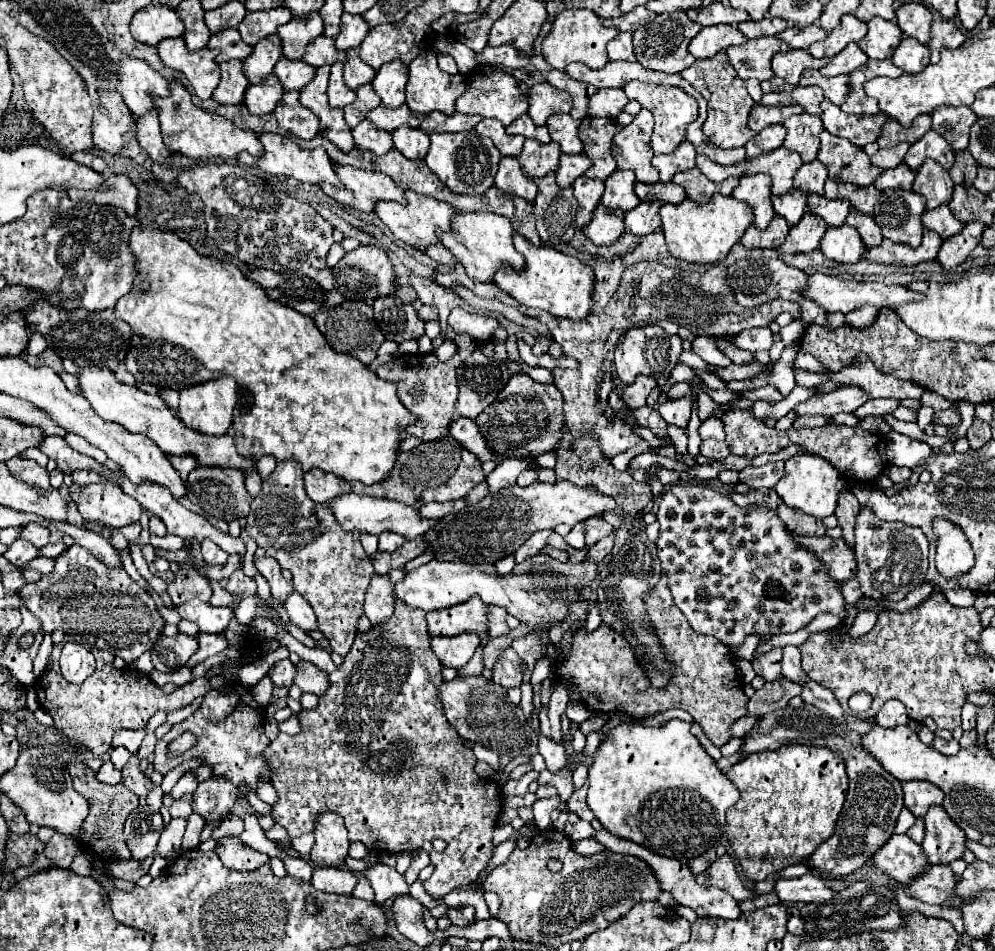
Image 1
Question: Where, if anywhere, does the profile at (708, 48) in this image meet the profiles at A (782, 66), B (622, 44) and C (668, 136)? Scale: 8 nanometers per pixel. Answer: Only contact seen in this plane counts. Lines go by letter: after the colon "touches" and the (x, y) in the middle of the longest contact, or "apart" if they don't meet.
A: apart
B: apart
C: apart

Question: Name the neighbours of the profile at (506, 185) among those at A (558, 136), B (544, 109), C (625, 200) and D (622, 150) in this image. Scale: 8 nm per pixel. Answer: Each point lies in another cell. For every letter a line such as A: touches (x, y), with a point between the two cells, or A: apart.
A: apart
B: apart
C: apart
D: apart

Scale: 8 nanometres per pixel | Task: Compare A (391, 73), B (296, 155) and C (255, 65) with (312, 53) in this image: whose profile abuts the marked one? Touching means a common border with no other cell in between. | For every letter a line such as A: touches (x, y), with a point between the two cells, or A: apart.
A: apart
B: apart
C: apart

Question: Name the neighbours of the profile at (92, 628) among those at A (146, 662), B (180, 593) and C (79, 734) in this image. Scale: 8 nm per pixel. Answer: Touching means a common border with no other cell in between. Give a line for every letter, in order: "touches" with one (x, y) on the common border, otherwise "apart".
A: touches (140, 655)
B: apart
C: touches (105, 650)

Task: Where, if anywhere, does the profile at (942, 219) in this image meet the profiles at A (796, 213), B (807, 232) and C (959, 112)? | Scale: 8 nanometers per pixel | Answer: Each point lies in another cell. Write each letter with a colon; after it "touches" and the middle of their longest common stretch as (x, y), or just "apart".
A: apart
B: apart
C: apart

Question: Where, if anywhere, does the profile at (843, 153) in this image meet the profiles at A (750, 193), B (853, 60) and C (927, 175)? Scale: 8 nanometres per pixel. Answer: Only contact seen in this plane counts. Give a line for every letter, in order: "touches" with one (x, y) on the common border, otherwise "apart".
A: apart
B: apart
C: apart

